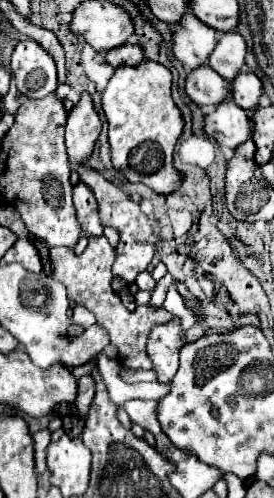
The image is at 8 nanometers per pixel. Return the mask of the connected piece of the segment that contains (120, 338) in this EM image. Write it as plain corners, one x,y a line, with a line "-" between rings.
105,236
99,238
89,238
89,244
85,248
83,254
75,254
71,248
51,248
49,250
49,258
51,258
51,266
53,266
53,280
59,280
65,288
67,288
67,296
71,302
85,306
89,312
95,314
97,324
107,328
109,336
111,336
111,344
117,346
119,350
119,362
125,368
143,368
143,370
151,370
151,360
147,358
147,334
151,332
151,326
155,322
167,322
167,318
173,318
171,312
167,312
165,308
153,310
149,306
137,306
135,312
129,312
118,293
111,288
111,264
115,260
115,250
113,246
107,242

